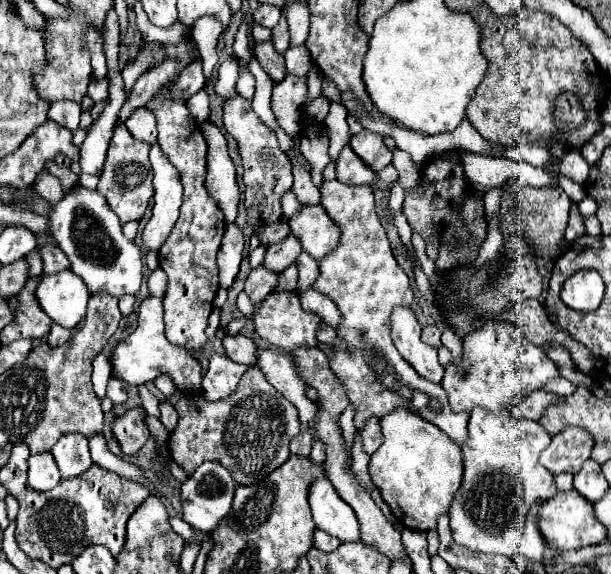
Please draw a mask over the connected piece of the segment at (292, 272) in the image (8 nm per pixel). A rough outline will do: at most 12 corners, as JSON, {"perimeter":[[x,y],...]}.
{"perimeter":[[292,263],[282,271],[276,291],[294,289],[298,265]]}

